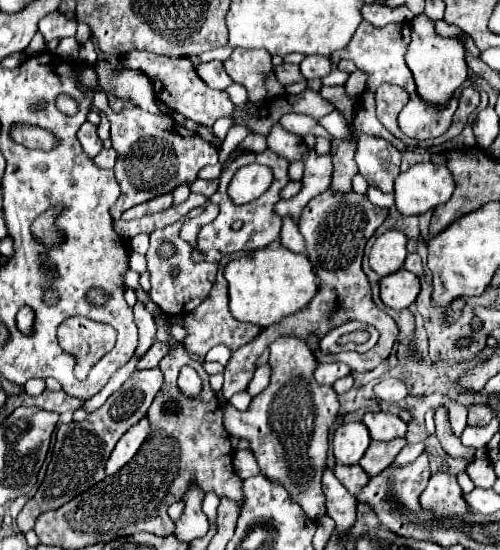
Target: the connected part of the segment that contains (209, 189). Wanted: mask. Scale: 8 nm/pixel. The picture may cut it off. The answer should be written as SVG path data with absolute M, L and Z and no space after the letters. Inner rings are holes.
M219 178L209 180L209 182L201 182L201 180L197 180L195 184L190 185L190 190L191 192L201 192L201 194L205 194L205 196L211 196L211 194L217 192L217 186L219 186Z

